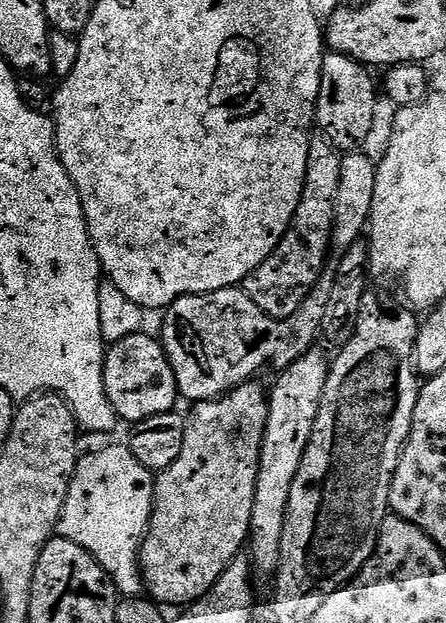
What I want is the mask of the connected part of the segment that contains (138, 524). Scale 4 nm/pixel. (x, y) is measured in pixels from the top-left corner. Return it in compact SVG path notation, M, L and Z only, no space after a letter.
M130 445L107 446L84 458L82 455L75 463L75 475L59 517L58 537L68 538L92 554L123 596L139 596L145 590L139 569L139 548L151 520L154 495L152 471L135 459Z

